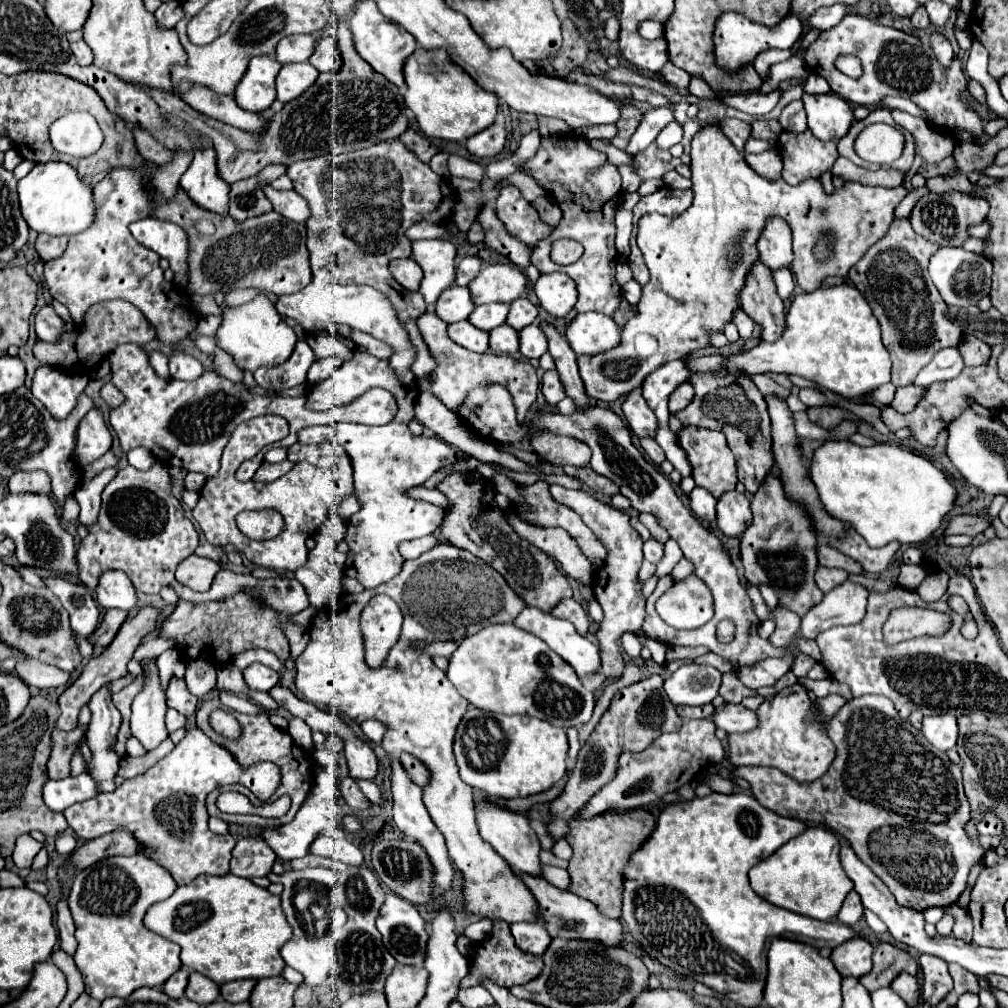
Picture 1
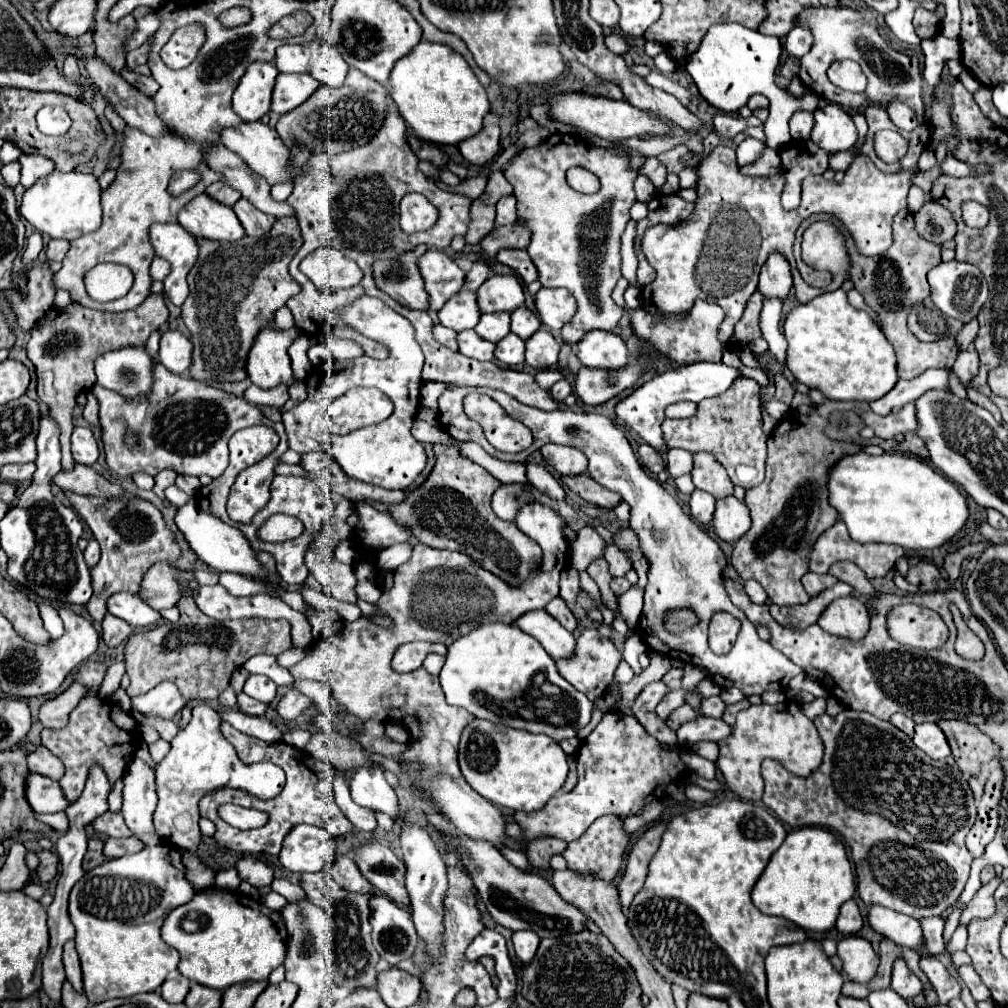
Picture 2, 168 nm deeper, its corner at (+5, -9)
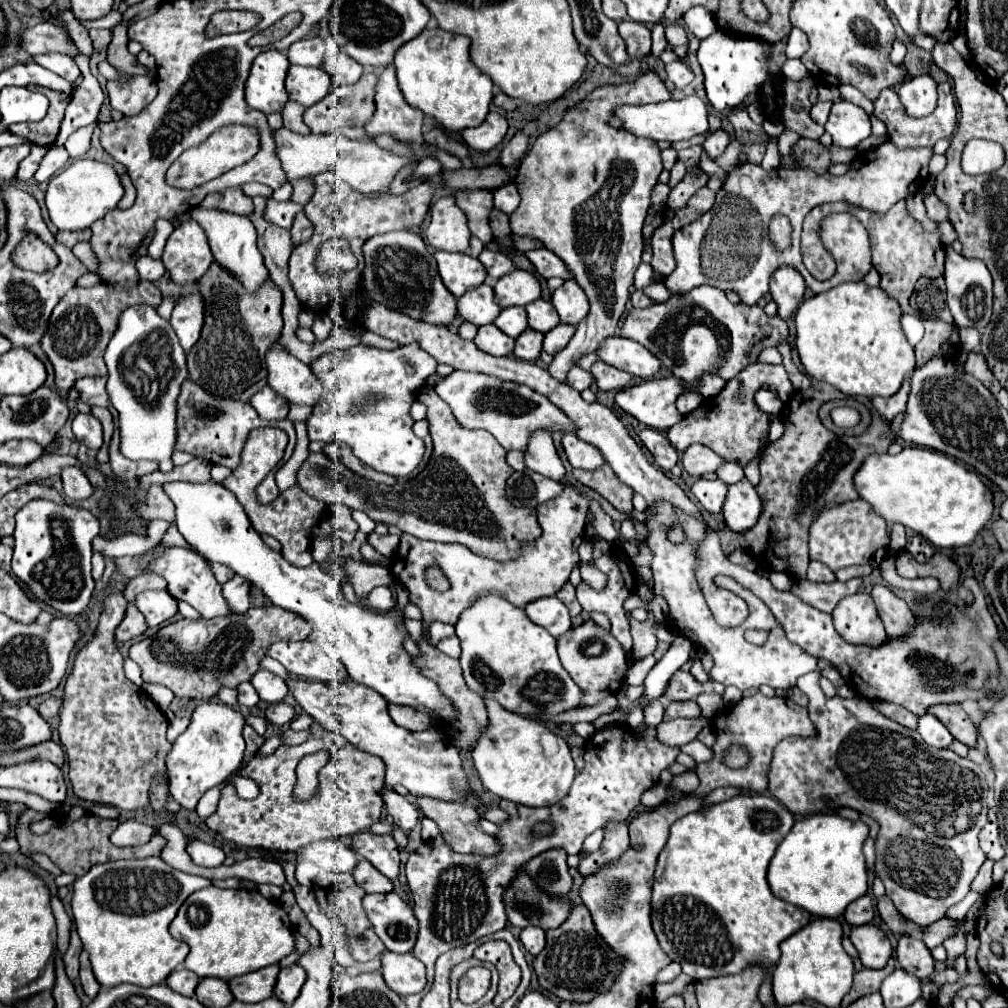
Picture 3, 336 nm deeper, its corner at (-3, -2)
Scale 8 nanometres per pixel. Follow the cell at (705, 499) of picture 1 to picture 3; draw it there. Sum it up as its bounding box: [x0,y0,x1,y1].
[691,479,727,513]

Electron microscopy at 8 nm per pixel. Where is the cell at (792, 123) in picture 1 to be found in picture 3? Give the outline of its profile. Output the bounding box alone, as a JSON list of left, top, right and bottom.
[811,101,831,125]

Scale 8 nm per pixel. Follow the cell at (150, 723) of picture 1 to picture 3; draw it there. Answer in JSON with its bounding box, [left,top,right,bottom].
[73,855,211,989]

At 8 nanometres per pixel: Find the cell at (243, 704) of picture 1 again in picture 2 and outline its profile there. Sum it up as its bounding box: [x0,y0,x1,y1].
[221,710,283,742]

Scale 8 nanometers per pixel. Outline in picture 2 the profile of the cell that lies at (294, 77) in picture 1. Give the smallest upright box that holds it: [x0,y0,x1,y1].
[270,74,321,114]

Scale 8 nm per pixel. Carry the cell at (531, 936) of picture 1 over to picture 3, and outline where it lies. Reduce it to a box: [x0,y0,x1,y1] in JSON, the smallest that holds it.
[519,925,545,955]

